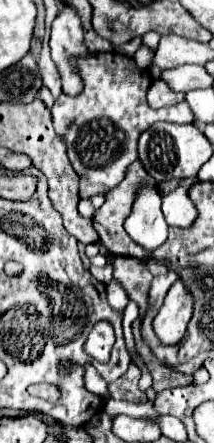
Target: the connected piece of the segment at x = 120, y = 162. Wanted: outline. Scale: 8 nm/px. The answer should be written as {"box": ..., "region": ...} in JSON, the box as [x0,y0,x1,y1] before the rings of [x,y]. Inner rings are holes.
{"box":[51,51,195,199],"region":[[[117,51],[85,55],[77,59],[77,75],[83,81],[83,91],[75,97],[61,93],[55,99],[51,113],[57,133],[67,141],[69,161],[81,177],[81,197],[89,199],[91,195],[107,193],[113,185],[121,183],[125,177],[125,167],[137,159],[137,139],[147,127],[157,121],[195,121],[187,101],[163,109],[149,107],[147,91],[151,87],[151,77],[145,69],[137,67],[133,57]]]}

